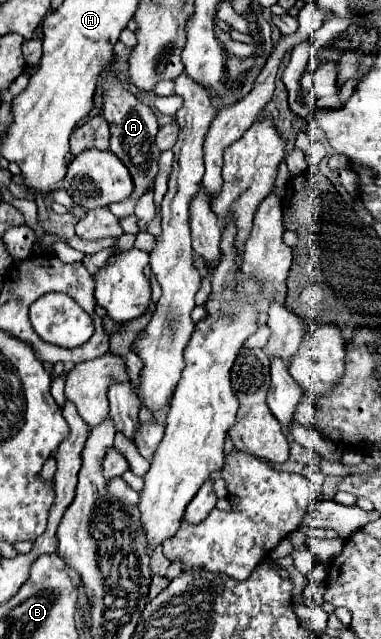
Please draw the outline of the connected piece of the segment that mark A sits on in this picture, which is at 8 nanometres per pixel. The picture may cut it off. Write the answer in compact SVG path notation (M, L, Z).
M106 72L104 74L106 80L106 90L104 90L104 118L110 124L110 150L124 162L124 166L128 168L132 182L134 182L134 190L132 194L122 200L122 202L114 202L110 208L110 212L116 218L126 218L134 214L134 206L138 202L138 198L150 190L154 190L154 180L158 176L158 158L160 158L160 150L156 146L156 132L158 132L158 122L156 122L156 114L150 106L142 104L136 96L132 96L128 90L124 90L124 86L118 82L116 72Z

